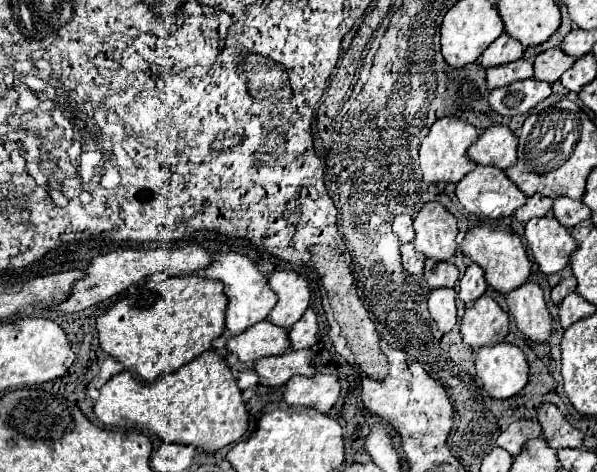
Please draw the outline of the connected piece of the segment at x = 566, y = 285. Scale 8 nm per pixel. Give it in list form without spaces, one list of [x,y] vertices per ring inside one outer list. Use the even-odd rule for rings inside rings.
[[[570,276],[568,278],[564,278],[554,290],[552,290],[552,302],[558,306],[562,300],[564,300],[564,296],[568,296],[570,292],[574,292],[576,290],[577,280],[574,276]]]

